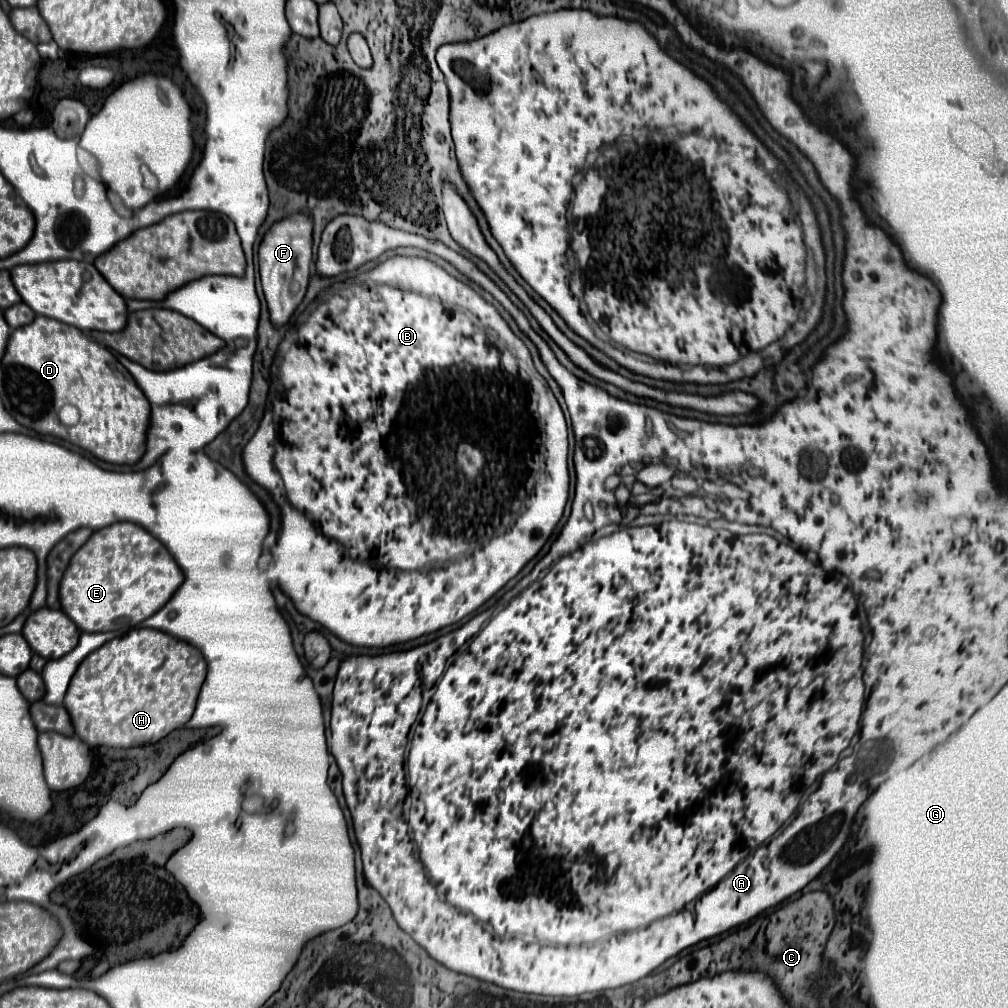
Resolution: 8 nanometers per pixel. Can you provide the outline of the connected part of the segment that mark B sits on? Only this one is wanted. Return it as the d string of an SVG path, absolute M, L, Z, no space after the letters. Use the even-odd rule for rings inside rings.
M390 256L390 258L386 258L384 262L376 264L372 270L363 271L363 273L360 271L353 278L349 277L346 278L346 280L344 279L343 281L336 282L330 289L331 291L328 292L328 295L327 290L323 292L324 295L320 297L320 302L318 300L317 305L312 308L312 312L306 316L306 320L304 320L302 324L296 322L292 328L286 330L284 342L280 344L282 359L277 358L274 362L275 365L273 363L270 368L272 373L272 380L270 383L270 387L272 387L272 399L276 395L276 398L272 400L272 414L274 414L275 420L272 420L270 414L266 414L266 416L262 418L258 430L256 430L254 436L248 440L248 444L242 448L242 464L244 464L246 474L248 474L258 486L262 486L262 488L272 496L272 500L280 506L280 510L282 510L282 522L280 522L280 534L278 534L278 538L276 538L276 548L274 551L270 550L271 556L268 556L268 568L272 567L272 569L276 568L277 570L278 579L276 582L278 582L278 588L292 600L292 604L296 606L296 610L298 610L302 616L306 616L306 618L314 620L316 624L320 624L322 628L330 630L336 638L340 638L340 640L344 640L344 642L348 642L348 644L352 644L352 646L362 646L362 648L388 648L388 646L396 646L396 644L402 644L402 642L410 642L410 640L414 640L414 638L420 638L420 636L424 636L424 634L432 634L432 632L436 632L436 630L440 630L440 628L446 628L446 626L452 626L452 624L460 622L464 616L472 614L478 606L482 606L488 598L492 598L500 588L504 588L504 586L506 586L506 584L508 584L508 582L510 582L510 580L540 552L540 550L542 550L542 546L546 544L546 540L548 540L550 534L554 532L556 524L560 522L562 512L564 512L568 500L568 438L566 438L566 436L568 436L568 427L558 401L547 382L533 366L528 348L526 348L524 342L508 328L506 320L498 314L498 310L496 310L490 302L486 302L486 300L484 300L470 285L454 278L454 276L450 276L444 268L440 268L440 266L434 264L432 260L422 258L422 256ZM517 366L519 367L520 379L522 379L528 387L530 400L528 400L528 394L526 394L526 392L522 390L522 386L520 386L520 380L518 380L518 374L516 374ZM542 438L546 440L546 448L548 448L548 456L544 456L544 458L546 458L544 472L540 472L540 458L538 458L538 444L540 444ZM538 472L540 472L540 476L538 476L540 484L534 484L534 492L532 492L532 496L528 496L528 486L530 486L528 482L534 482L532 478L536 478Z

